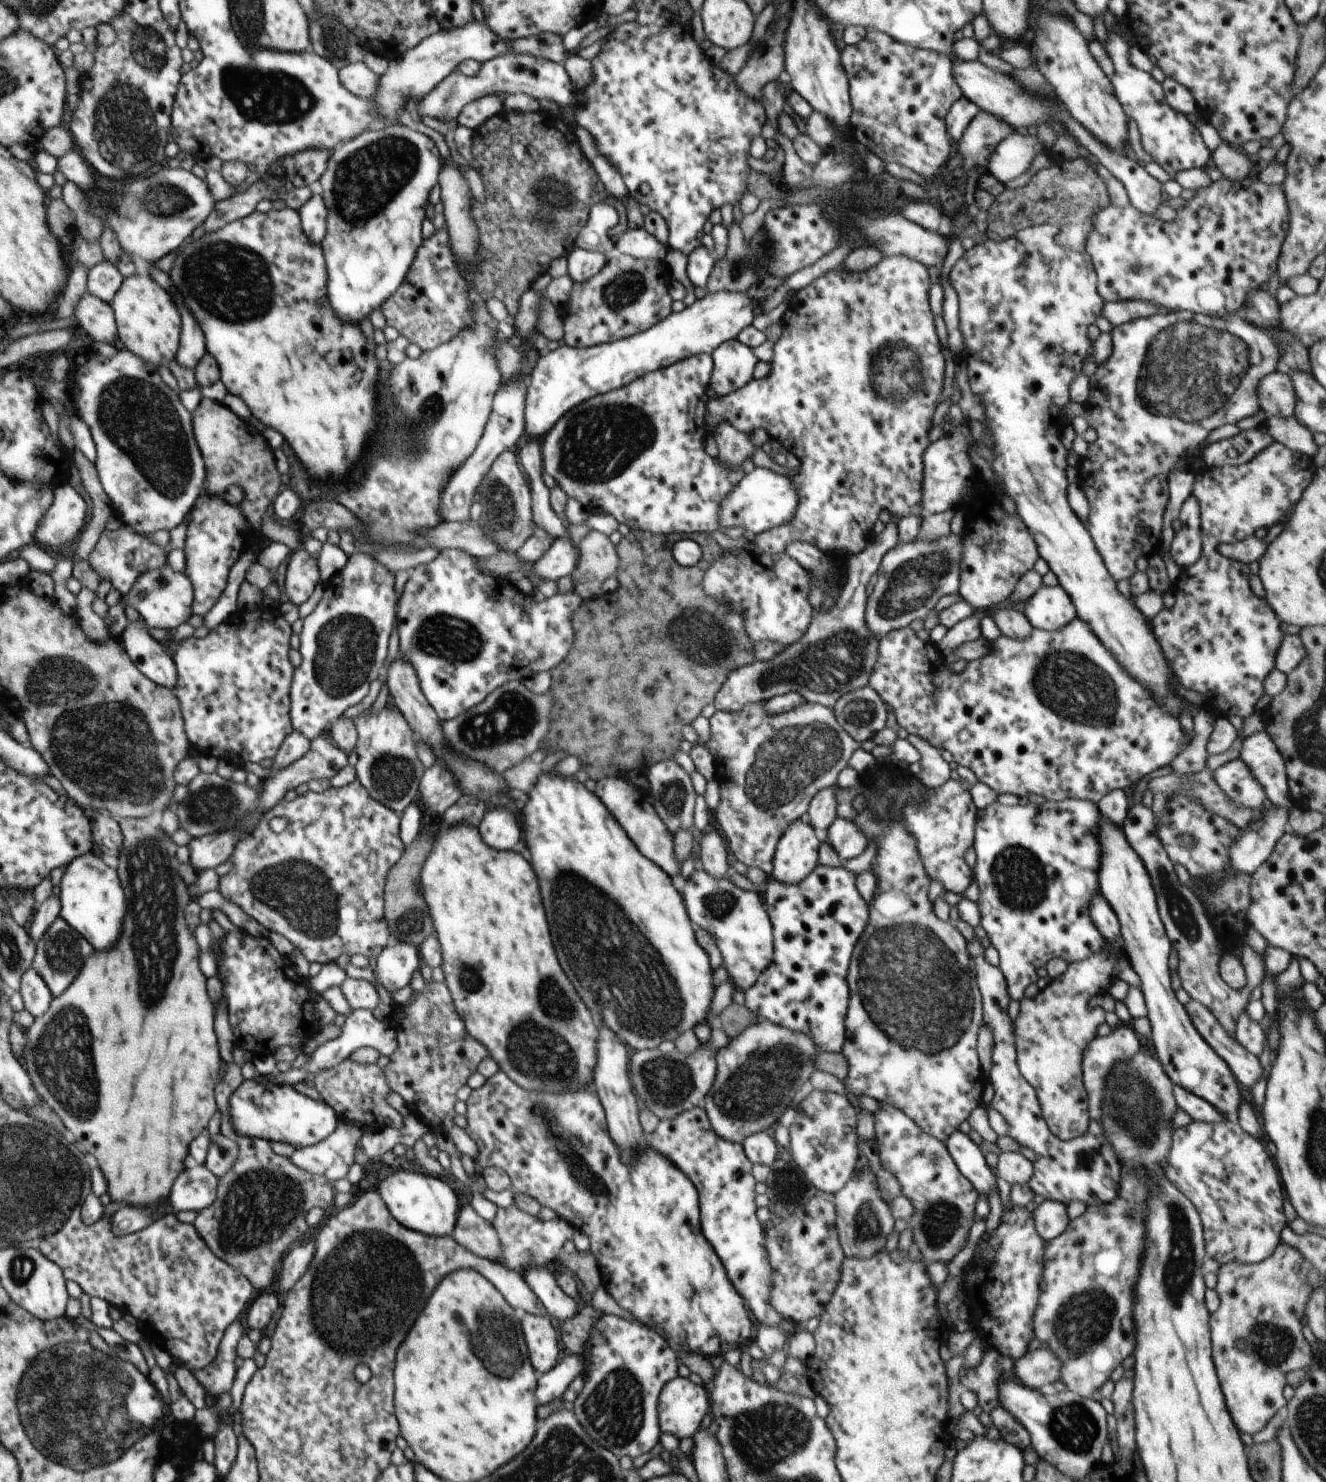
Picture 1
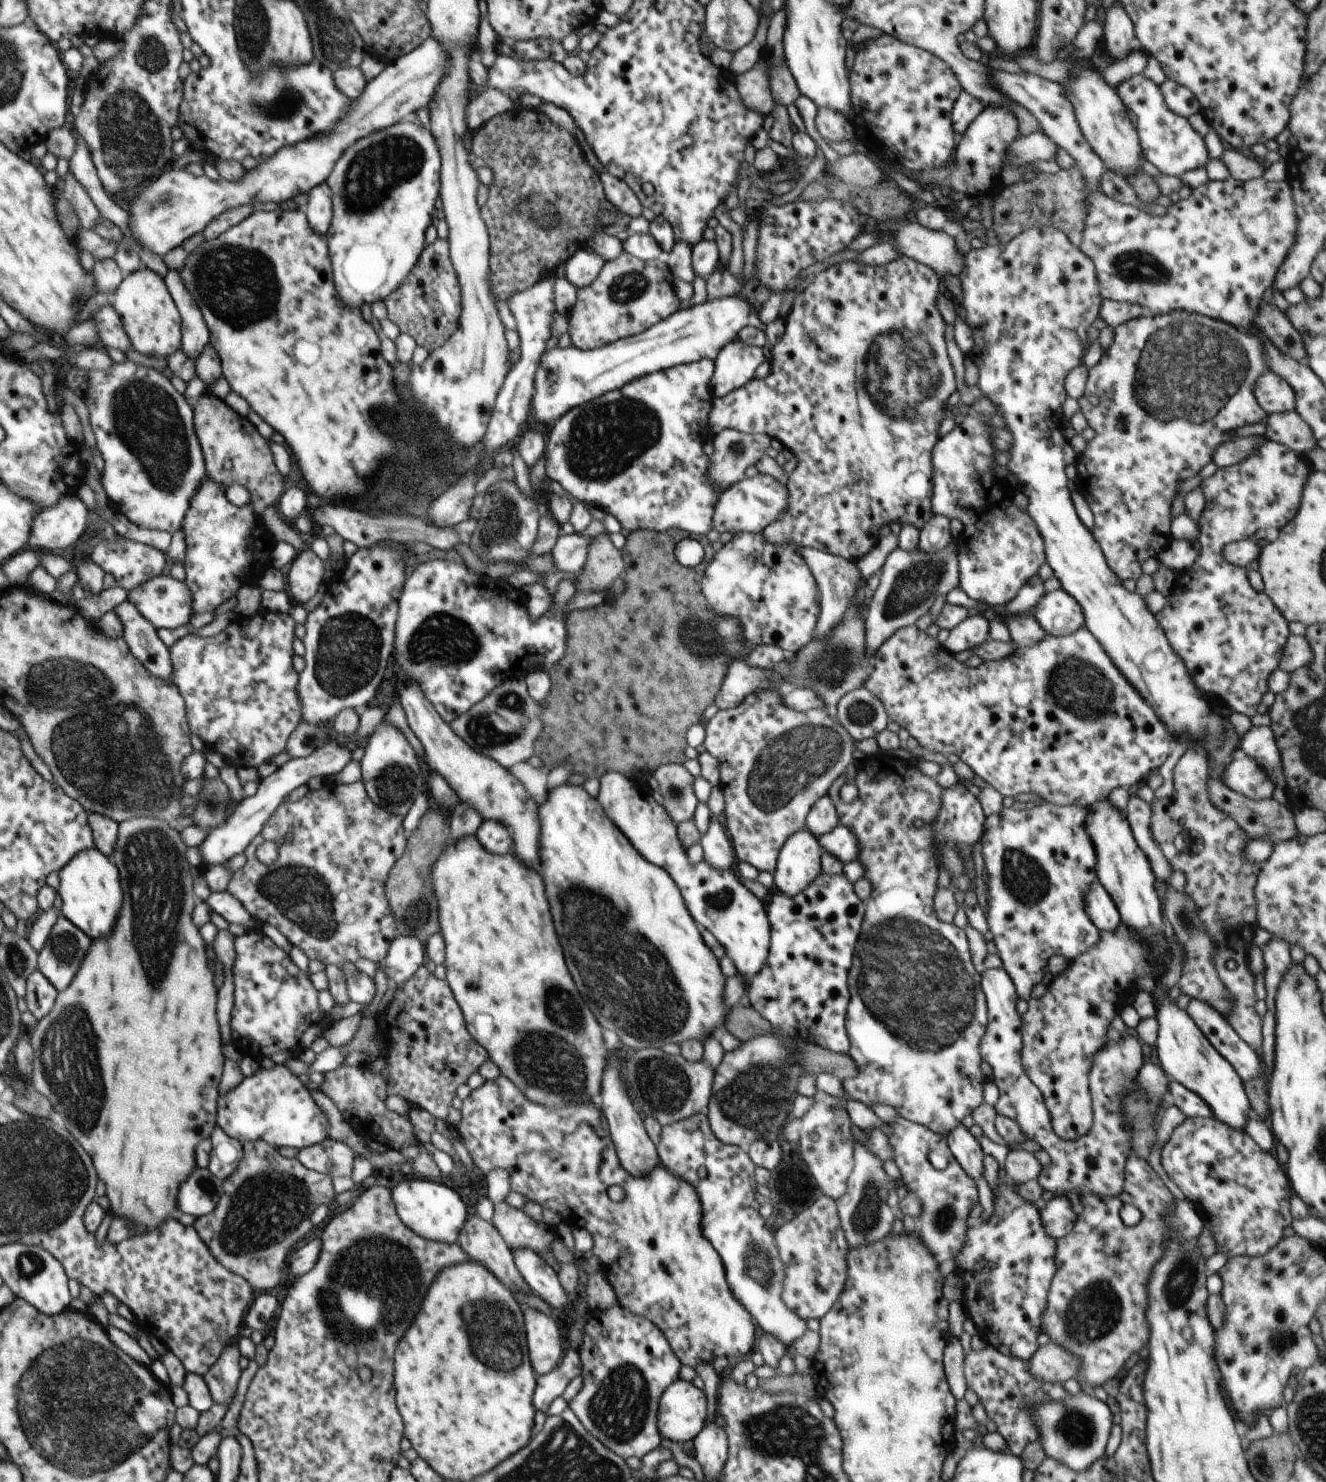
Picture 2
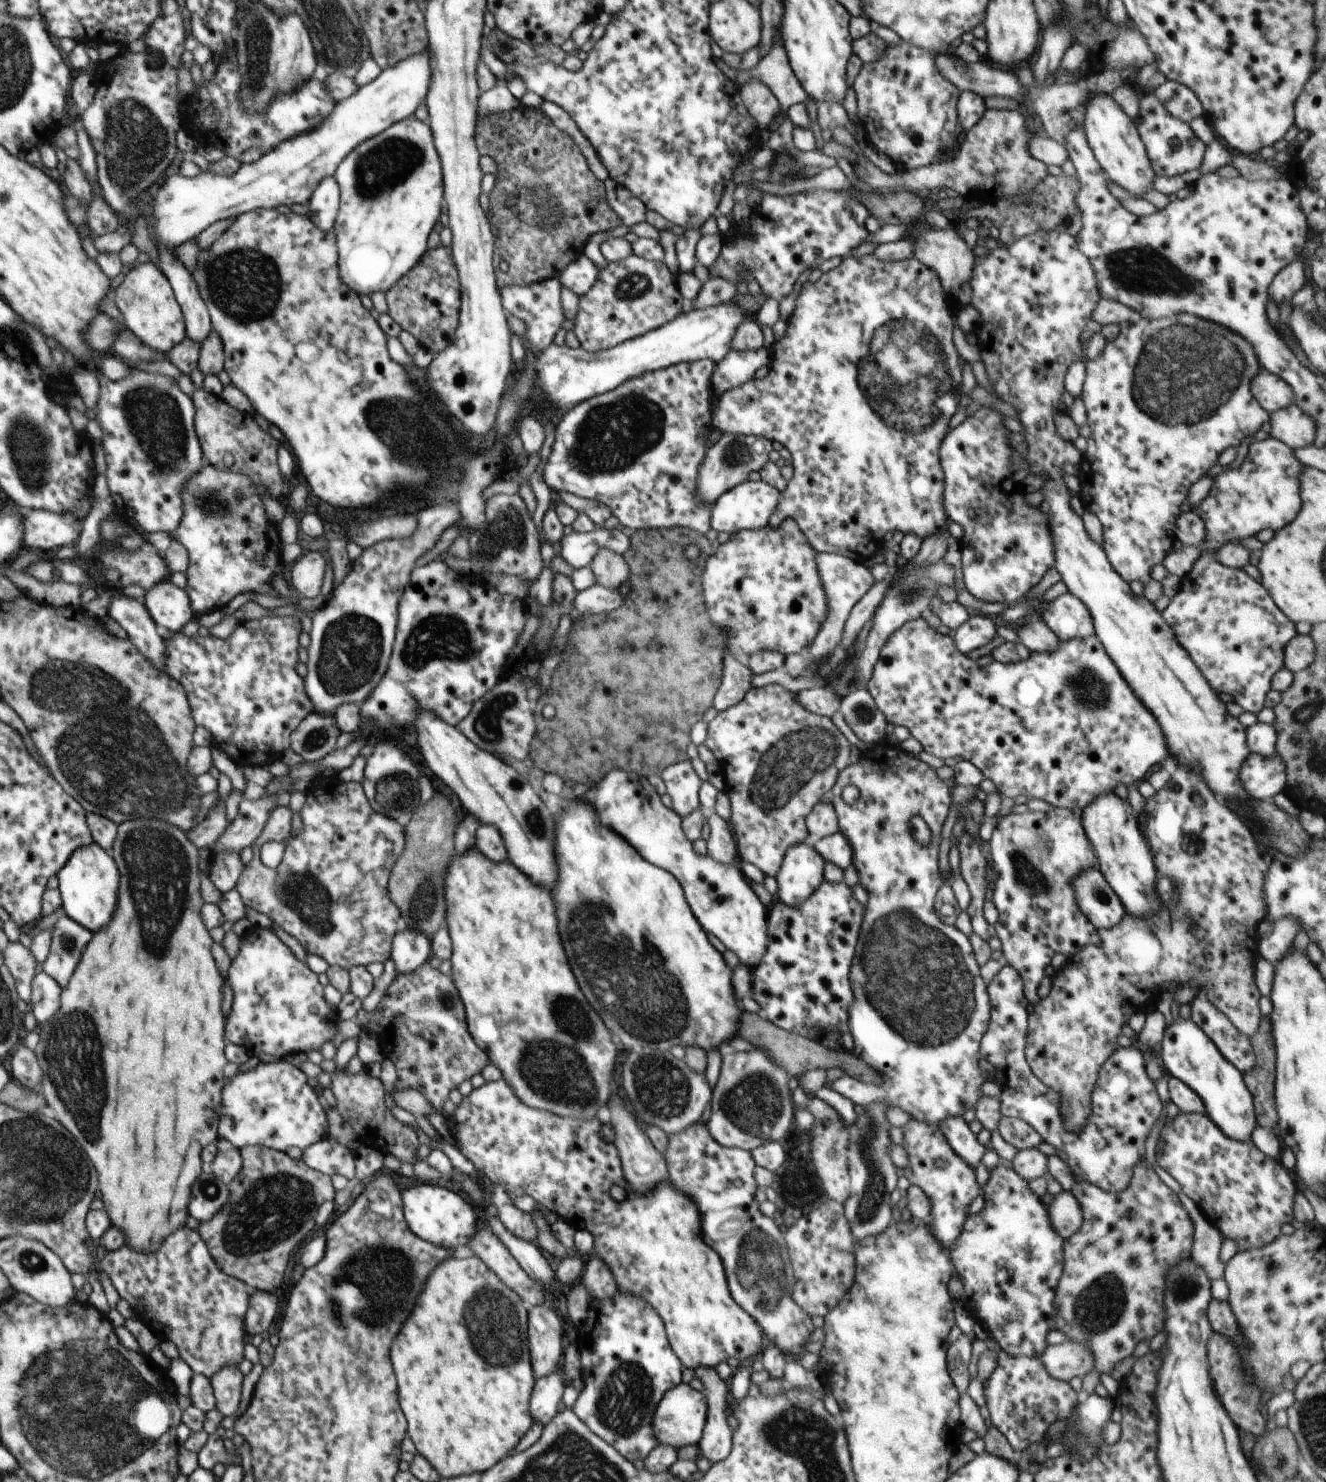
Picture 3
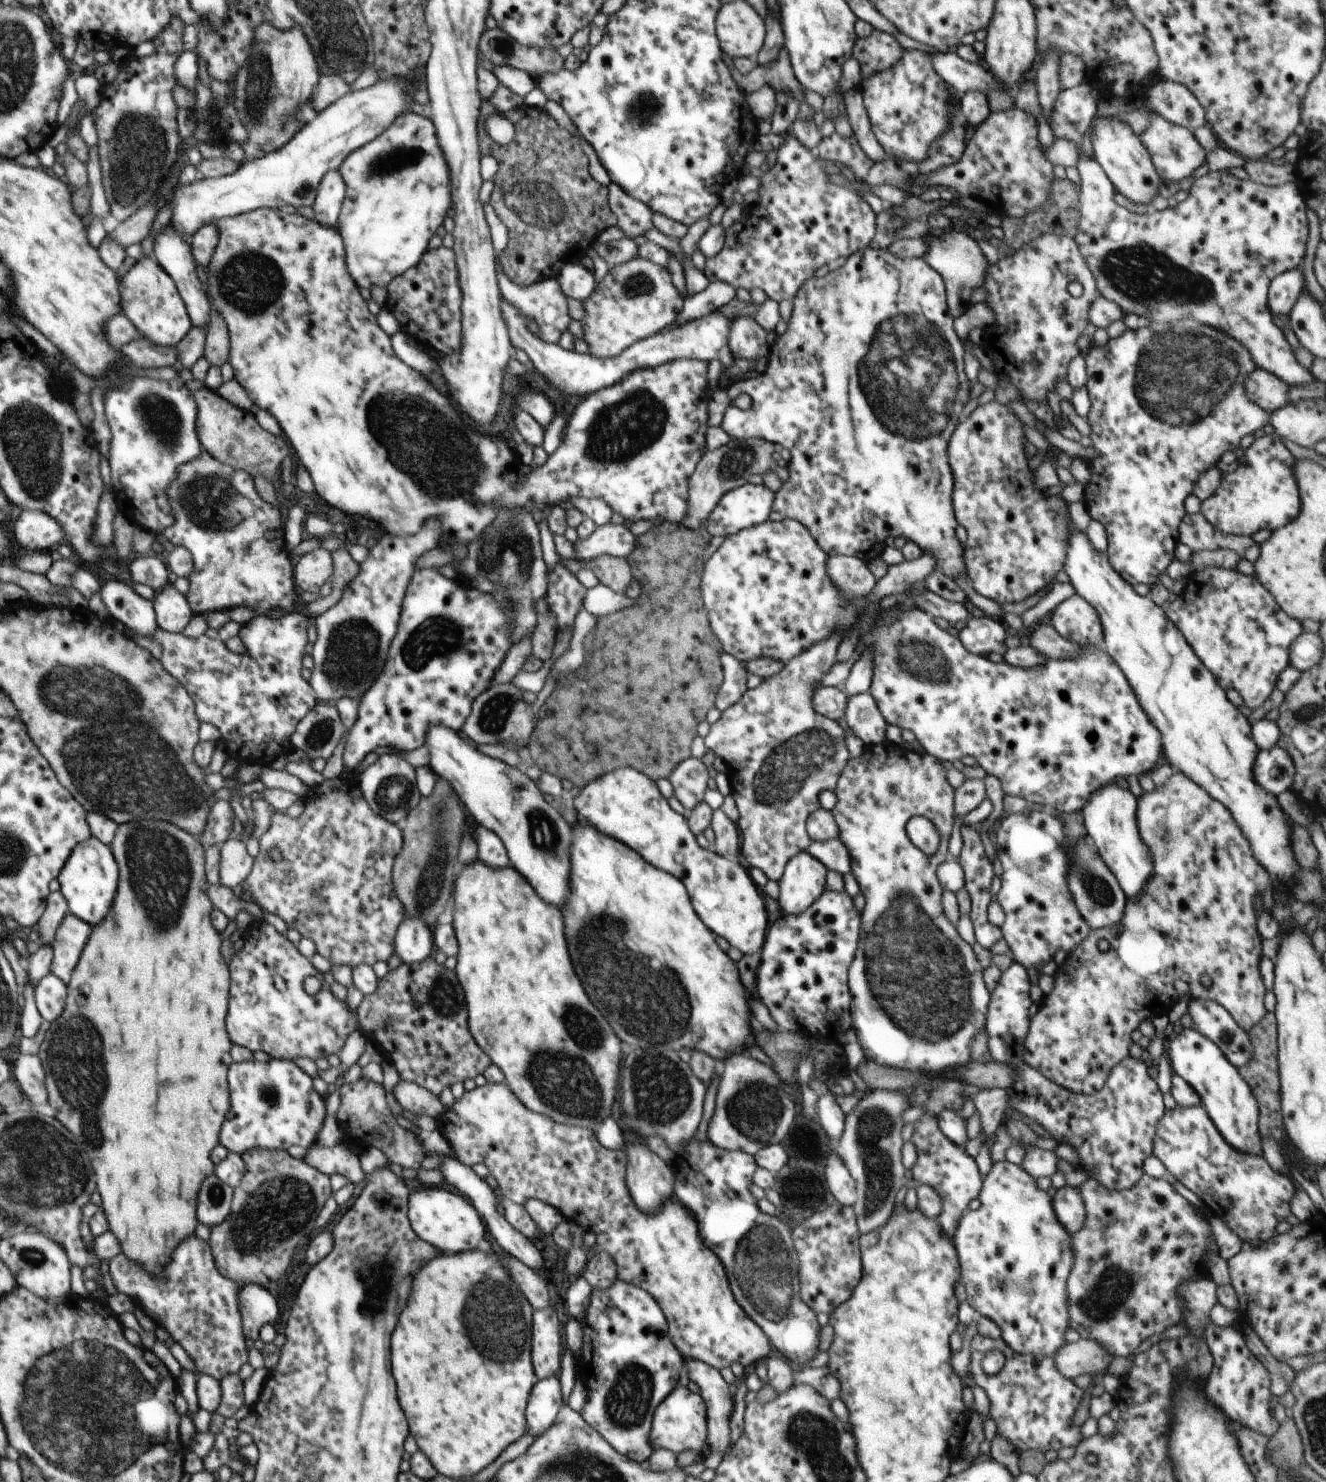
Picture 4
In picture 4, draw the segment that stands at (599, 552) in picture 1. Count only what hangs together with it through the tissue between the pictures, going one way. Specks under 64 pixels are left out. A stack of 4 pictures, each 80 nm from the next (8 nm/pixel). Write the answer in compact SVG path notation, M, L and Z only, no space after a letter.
M599 555L589 562L590 569L603 586L619 594L625 593L633 578L626 559Z

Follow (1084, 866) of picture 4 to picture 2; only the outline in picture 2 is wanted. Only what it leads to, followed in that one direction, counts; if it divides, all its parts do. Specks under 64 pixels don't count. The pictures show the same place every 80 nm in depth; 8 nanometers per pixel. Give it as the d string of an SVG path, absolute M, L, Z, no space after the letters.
M1098 880L1091 884L1085 896L1085 911L1100 931L1112 932L1121 923L1118 907Z

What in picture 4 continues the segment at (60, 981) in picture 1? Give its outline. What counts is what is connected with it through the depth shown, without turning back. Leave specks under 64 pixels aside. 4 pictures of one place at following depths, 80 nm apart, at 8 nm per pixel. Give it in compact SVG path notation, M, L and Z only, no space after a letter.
M68 913L59 925L51 946L51 974L60 978L66 985L70 983L91 933L92 927L71 913Z

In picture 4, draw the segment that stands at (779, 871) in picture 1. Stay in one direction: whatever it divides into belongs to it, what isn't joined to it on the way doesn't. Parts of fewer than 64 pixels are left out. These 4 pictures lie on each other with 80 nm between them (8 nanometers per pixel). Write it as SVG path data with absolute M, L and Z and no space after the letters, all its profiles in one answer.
M806 851L795 855L778 882L781 912L788 915L803 914L825 892L827 875L827 869Z

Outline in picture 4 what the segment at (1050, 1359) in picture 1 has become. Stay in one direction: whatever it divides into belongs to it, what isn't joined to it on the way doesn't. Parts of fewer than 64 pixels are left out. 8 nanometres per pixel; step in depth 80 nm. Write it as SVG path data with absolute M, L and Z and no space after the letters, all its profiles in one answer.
M1083 1338L1066 1344L1056 1357L1052 1357L1057 1371L1072 1380L1085 1374L1094 1376L1101 1373L1108 1369L1113 1358L1100 1342Z

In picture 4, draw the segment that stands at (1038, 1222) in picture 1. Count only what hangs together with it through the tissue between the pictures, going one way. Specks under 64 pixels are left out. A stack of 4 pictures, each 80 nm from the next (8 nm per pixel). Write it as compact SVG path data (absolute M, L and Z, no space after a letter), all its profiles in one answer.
M1066 1185L1057 1190L1053 1197L1053 1208L1060 1225L1070 1236L1084 1227L1087 1213L1078 1187Z

